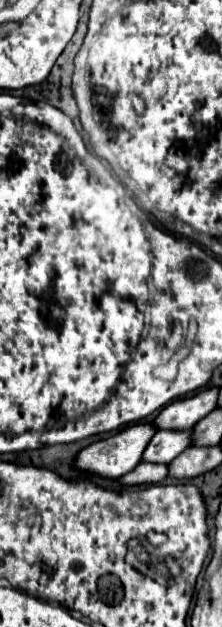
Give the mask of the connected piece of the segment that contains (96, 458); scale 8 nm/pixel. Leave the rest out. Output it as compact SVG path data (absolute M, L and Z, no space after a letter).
M136 424L136 426L128 426L126 430L110 436L110 438L104 438L104 440L98 440L98 442L92 442L90 446L82 448L76 458L74 458L74 468L80 470L80 472L90 472L90 474L96 474L100 478L120 478L124 474L128 474L130 470L136 468L136 464L140 462L142 458L142 450L148 446L150 438L156 434L156 430L150 426L150 424Z

